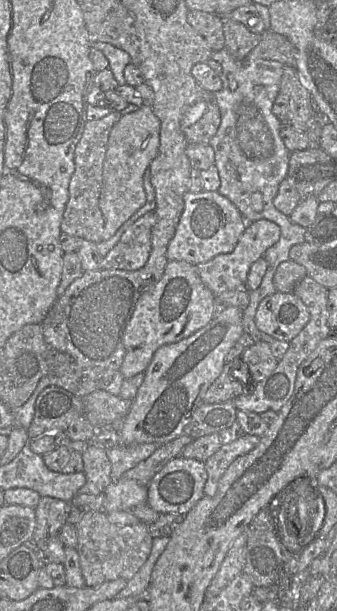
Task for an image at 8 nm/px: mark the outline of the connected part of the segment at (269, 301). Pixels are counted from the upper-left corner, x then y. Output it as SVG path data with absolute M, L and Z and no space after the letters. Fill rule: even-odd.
M275 292L265 297L255 314L257 328L279 341L290 342L307 325L310 312L292 293Z

